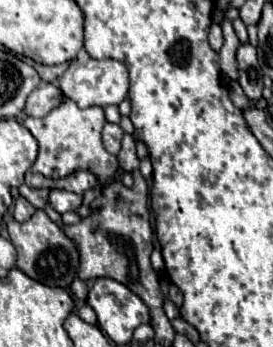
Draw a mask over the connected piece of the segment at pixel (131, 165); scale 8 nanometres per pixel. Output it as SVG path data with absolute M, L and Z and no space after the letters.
M124 135L124 139L122 139L122 149L120 149L120 153L118 153L118 165L120 165L120 169L124 169L126 173L136 171L138 165L140 165L140 161L138 161L138 157L136 157L136 149L134 149L134 139L132 139L132 135Z

